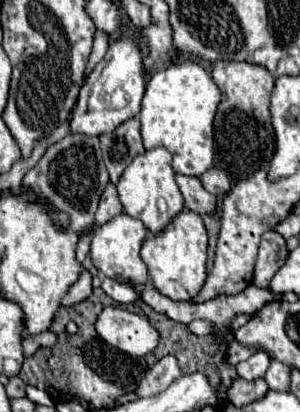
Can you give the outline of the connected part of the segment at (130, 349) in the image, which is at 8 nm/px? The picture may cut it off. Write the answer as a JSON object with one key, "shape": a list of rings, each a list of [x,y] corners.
{"shape":[[[104,308],[96,330],[102,340],[130,356],[144,356],[158,344],[158,332],[148,324],[146,316],[120,308]]]}

